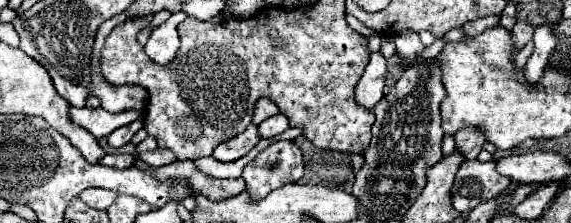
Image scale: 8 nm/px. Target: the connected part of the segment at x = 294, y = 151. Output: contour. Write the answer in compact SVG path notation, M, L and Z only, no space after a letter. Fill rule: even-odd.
M276 141L244 167L246 191L252 201L264 199L270 191L294 183L304 173L302 151L294 141Z

